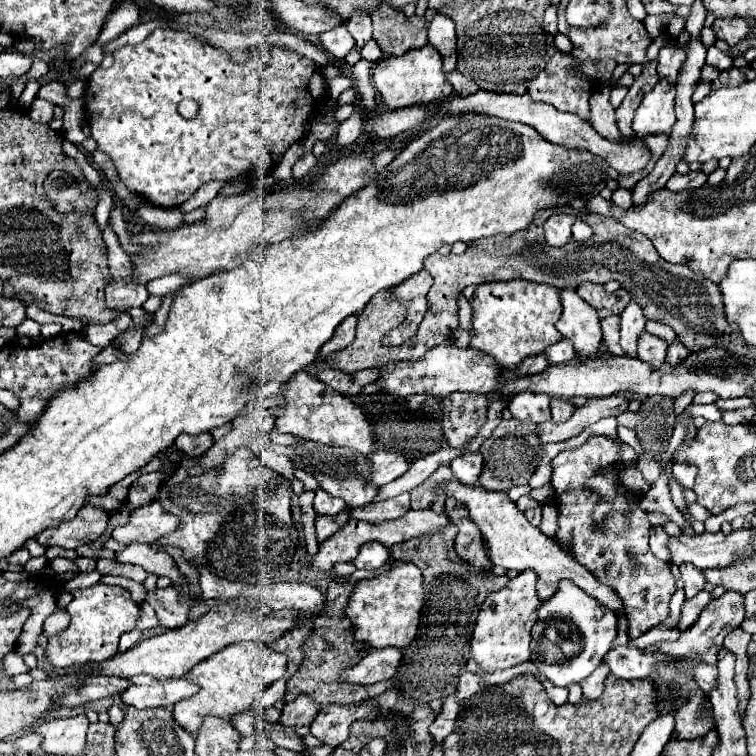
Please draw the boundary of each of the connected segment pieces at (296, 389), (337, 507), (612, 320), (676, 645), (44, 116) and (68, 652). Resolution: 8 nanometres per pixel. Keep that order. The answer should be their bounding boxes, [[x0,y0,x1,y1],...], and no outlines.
[[275,370,373,454],[315,490,347,516],[601,315,625,356],[651,592,745,664],[31,98,53,122],[46,584,139,668]]

